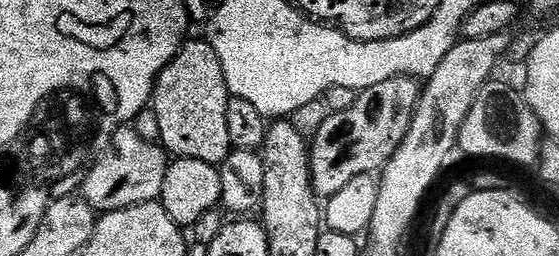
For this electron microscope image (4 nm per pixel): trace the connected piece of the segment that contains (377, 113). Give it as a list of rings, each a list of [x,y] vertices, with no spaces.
[[[397,76],[385,84],[358,91],[358,98],[347,111],[328,113],[325,124],[310,139],[311,183],[320,199],[332,198],[353,176],[382,171],[397,152],[419,103],[421,82],[418,78]]]

